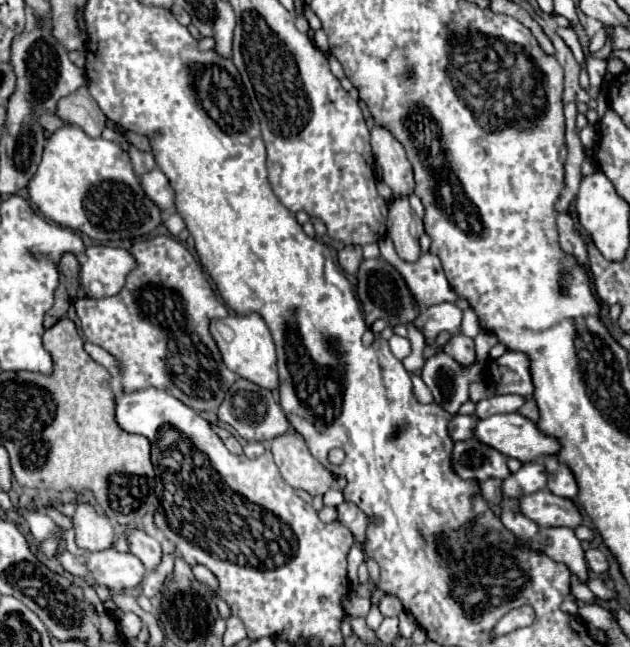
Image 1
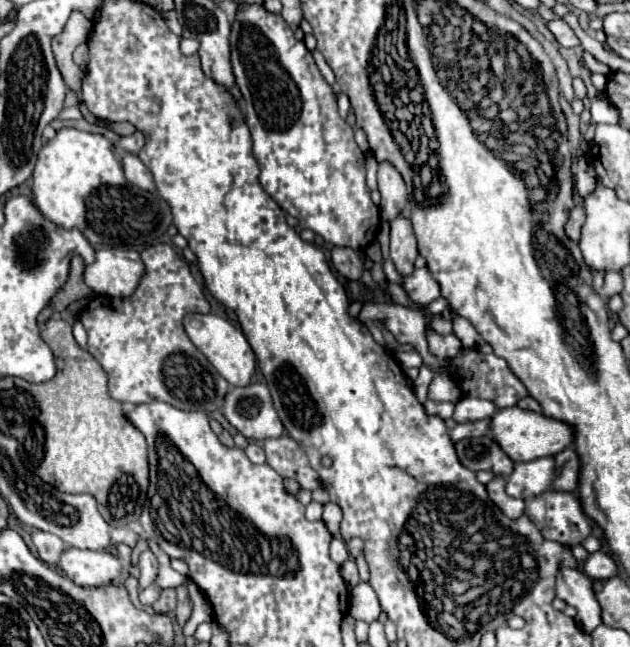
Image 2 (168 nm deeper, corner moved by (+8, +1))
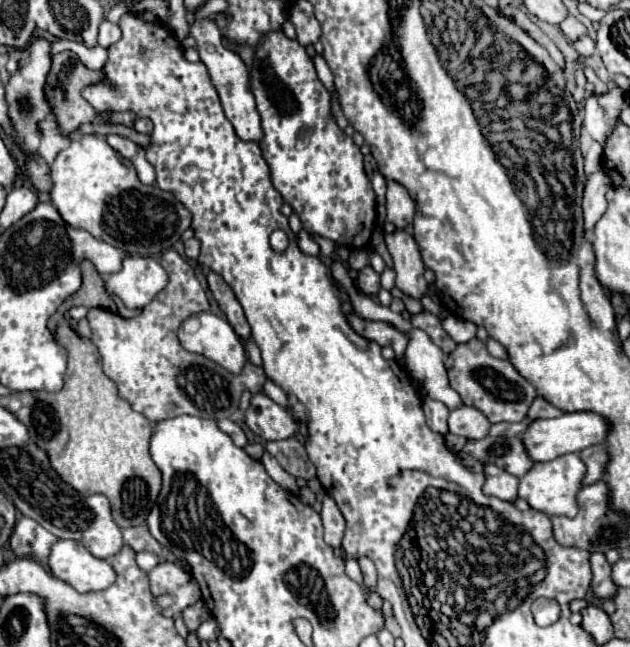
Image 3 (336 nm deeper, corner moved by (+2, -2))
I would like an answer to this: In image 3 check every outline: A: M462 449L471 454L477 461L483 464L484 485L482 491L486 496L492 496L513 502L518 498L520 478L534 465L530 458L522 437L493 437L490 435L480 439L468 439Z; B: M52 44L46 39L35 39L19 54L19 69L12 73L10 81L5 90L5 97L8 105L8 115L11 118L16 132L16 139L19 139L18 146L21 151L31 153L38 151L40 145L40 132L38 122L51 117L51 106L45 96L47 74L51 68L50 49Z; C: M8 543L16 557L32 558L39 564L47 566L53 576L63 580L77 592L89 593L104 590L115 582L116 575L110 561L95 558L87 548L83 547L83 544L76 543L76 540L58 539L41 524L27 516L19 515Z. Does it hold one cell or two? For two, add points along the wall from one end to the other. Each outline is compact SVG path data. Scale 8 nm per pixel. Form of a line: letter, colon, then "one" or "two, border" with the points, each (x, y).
A: two, border (482, 463), (494, 463), (519, 479)
B: one
C: two, border (57, 538), (50, 546), (47, 565)

